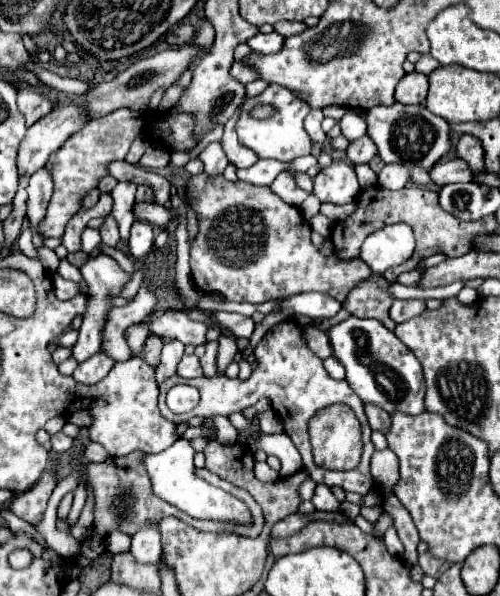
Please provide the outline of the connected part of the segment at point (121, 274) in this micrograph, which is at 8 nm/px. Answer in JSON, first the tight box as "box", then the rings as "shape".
{"box":[72,254,132,362],"shape":[[[98,254],[96,258],[88,260],[84,266],[82,266],[82,276],[88,284],[88,304],[86,304],[86,312],[84,312],[84,318],[82,318],[82,326],[80,326],[80,338],[78,342],[74,344],[72,348],[72,356],[78,360],[78,362],[84,362],[88,360],[92,354],[96,354],[96,350],[100,350],[100,342],[102,342],[102,332],[104,332],[104,326],[106,326],[106,318],[108,318],[108,310],[112,310],[112,300],[120,296],[120,290],[132,280],[132,276],[122,270],[122,266],[106,256],[106,254]]]}

